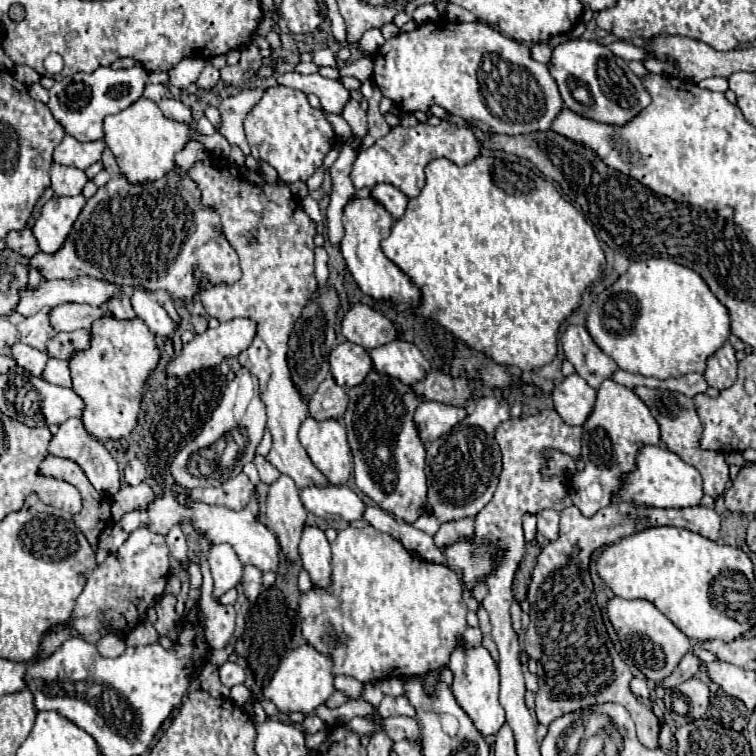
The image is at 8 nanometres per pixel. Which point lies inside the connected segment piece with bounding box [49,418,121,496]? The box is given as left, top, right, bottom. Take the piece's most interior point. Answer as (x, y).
(72, 441)

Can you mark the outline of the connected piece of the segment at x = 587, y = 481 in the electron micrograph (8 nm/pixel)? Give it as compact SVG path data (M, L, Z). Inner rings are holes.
M605 380L597 390L595 410L587 418L583 426L583 470L575 472L571 480L571 498L573 504L585 516L593 516L597 510L609 506L615 500L617 490L623 484L623 476L635 472L637 454L643 446L659 444L659 424L651 416L649 408L643 400L629 388L615 384L613 380ZM603 444L609 444L611 452L603 454Z

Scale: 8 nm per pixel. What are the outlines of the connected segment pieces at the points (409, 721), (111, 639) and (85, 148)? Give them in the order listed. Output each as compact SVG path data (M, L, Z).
M395 716L395 718L381 718L379 720L385 730L389 732L391 740L397 742L397 740L419 740L421 736L421 730L417 728L417 722L413 718L407 718L407 716Z
M105 634L97 642L97 650L103 656L115 658L117 654L123 654L125 652L125 640L123 640L123 636L117 636L117 634Z
M65 136L61 140L61 144L55 148L53 152L53 160L57 164L63 166L73 166L79 170L87 170L91 164L95 164L97 160L101 160L101 154L105 150L105 142L103 140L95 140L95 142L79 142L73 136Z

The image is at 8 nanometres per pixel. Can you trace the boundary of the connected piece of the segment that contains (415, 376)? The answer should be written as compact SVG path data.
M393 340L385 346L371 350L369 354L375 362L377 372L385 372L387 376L399 378L403 384L423 382L431 370L431 364L421 354L421 350L405 340Z

